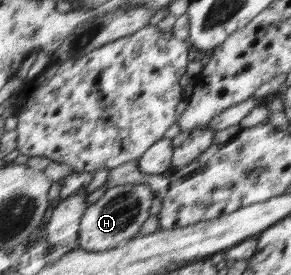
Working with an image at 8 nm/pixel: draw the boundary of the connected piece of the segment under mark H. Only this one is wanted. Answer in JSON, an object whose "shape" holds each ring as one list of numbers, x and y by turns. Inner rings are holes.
{"shape":[[123,184,109,189,98,202,91,204,81,222,81,238,78,248,90,252,104,252,115,249,121,241,129,241,137,235,143,221,149,217,151,191,147,184]]}

